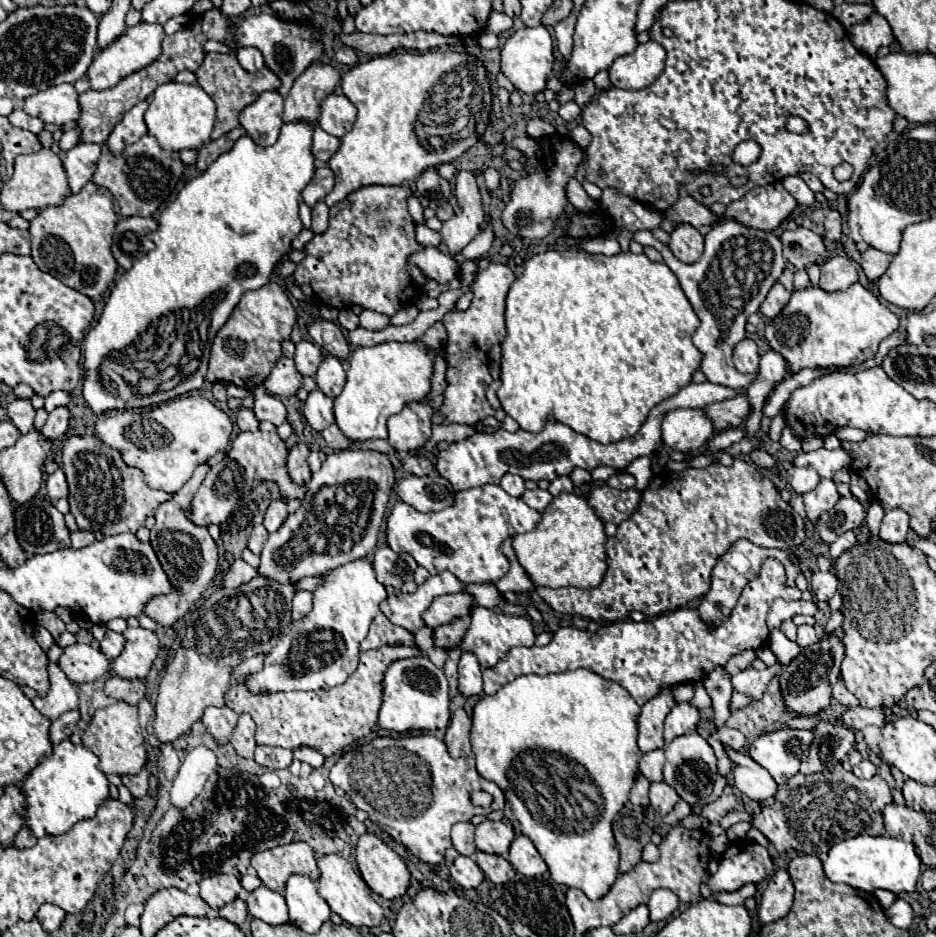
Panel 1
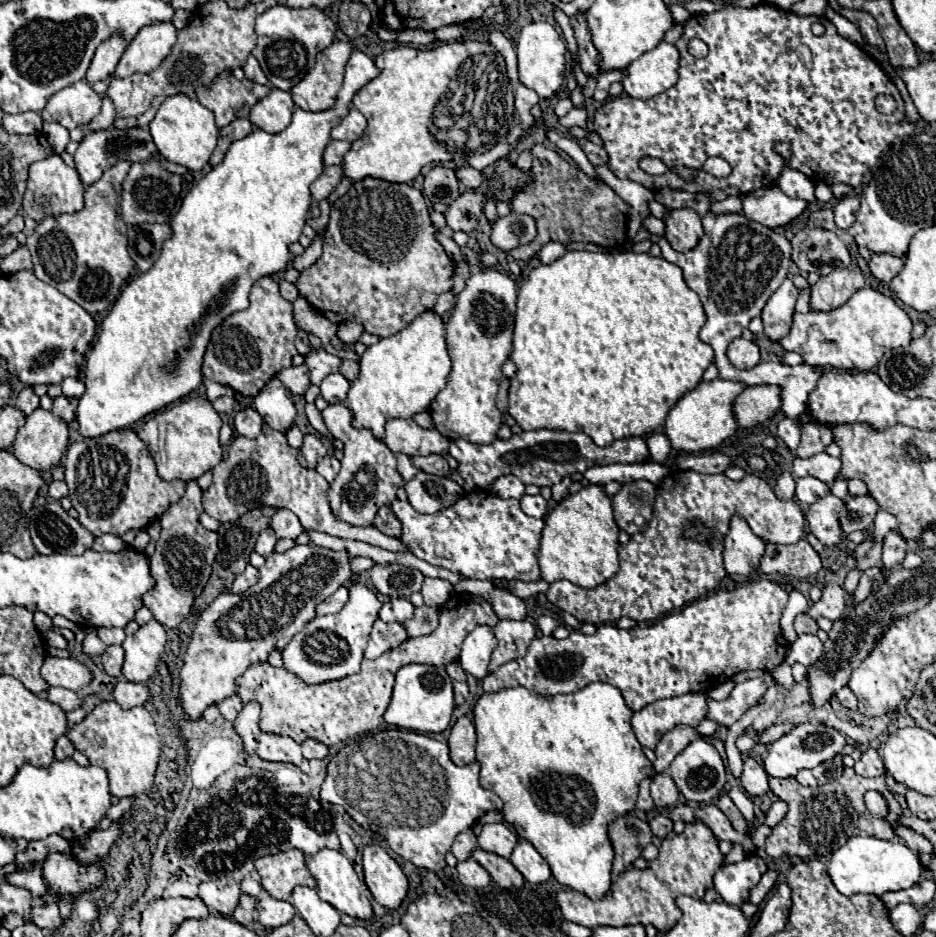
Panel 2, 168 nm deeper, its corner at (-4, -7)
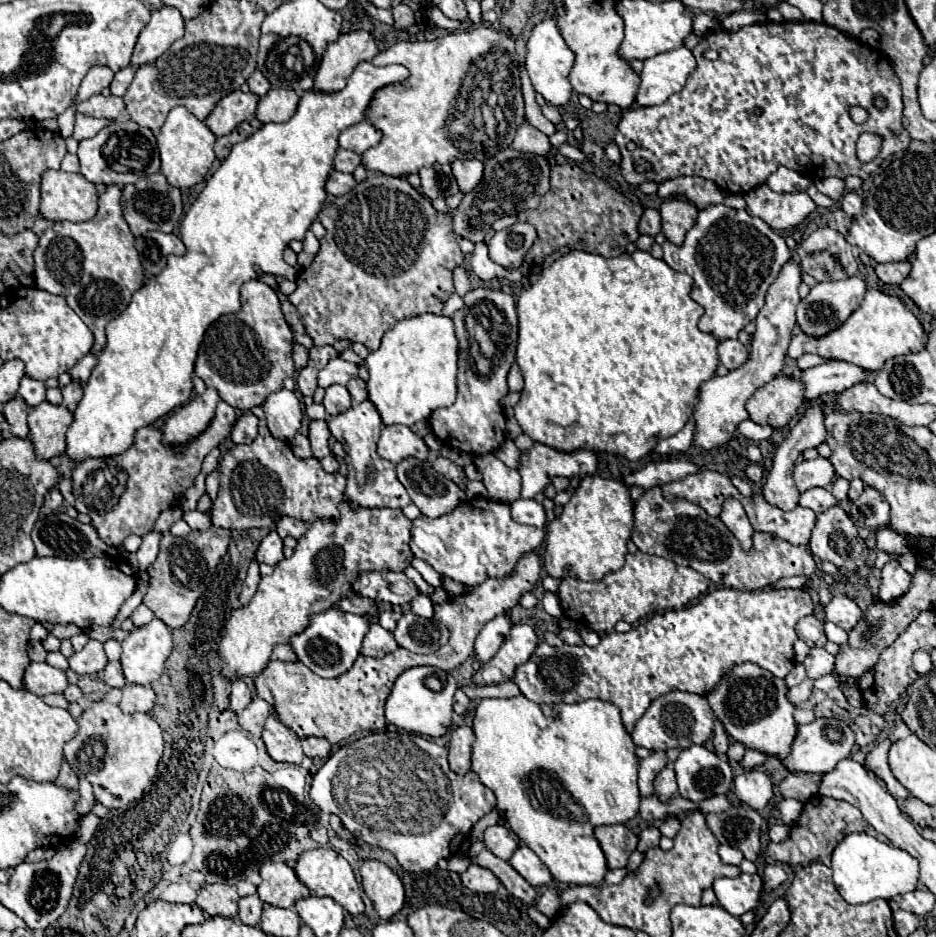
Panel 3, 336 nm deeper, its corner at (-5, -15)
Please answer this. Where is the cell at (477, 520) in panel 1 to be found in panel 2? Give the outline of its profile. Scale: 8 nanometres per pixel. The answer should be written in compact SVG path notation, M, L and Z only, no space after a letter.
M476 490L462 496L450 508L436 514L420 514L410 502L392 502L392 510L402 522L402 542L422 560L476 580L524 580L540 578L538 544L544 528L542 520L532 520L520 510L520 502L498 498L492 492Z

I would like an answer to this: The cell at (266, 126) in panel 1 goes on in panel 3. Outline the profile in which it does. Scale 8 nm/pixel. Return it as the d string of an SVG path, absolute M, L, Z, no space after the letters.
M271 88L257 106L257 120L261 124L269 122L285 122L289 120L299 104L299 96L293 90L283 90L283 88Z

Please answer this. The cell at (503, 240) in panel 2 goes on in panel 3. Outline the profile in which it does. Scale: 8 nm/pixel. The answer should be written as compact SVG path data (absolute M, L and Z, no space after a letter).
M515 222L511 228L495 232L495 236L489 240L489 256L503 268L519 268L535 238L537 232L531 224Z

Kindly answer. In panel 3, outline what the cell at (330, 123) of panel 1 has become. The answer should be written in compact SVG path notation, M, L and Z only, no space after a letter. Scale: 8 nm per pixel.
M359 122L355 126L349 126L339 134L339 146L345 150L351 150L355 154L363 154L367 148L375 146L381 140L381 132L375 130L369 122Z

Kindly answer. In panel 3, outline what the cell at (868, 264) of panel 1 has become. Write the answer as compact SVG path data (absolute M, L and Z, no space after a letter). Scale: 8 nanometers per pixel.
M895 262L895 264L875 264L875 272L879 276L881 282L885 284L901 284L909 272L911 272L911 264L909 262Z

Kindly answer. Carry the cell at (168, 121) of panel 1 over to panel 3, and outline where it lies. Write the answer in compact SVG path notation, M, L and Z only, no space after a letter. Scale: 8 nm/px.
M183 106L173 108L157 136L157 148L161 154L161 172L165 174L169 184L173 184L177 188L191 188L191 186L203 182L203 178L207 176L207 172L215 160L213 144L215 144L215 134L205 126L205 122L197 120Z

